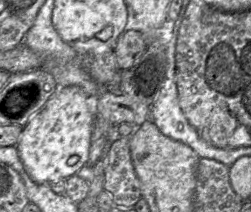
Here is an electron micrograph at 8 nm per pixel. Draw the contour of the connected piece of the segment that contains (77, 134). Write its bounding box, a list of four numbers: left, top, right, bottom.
[17,86,94,184]

